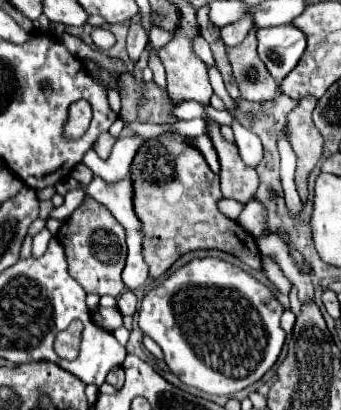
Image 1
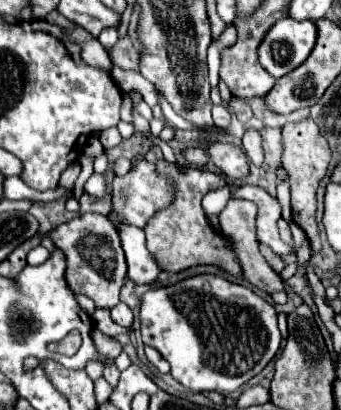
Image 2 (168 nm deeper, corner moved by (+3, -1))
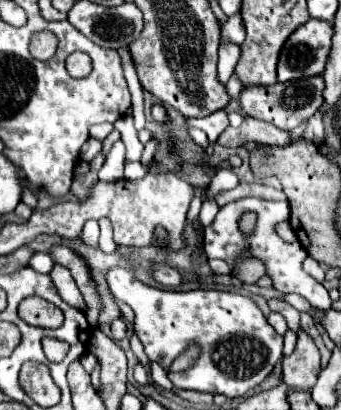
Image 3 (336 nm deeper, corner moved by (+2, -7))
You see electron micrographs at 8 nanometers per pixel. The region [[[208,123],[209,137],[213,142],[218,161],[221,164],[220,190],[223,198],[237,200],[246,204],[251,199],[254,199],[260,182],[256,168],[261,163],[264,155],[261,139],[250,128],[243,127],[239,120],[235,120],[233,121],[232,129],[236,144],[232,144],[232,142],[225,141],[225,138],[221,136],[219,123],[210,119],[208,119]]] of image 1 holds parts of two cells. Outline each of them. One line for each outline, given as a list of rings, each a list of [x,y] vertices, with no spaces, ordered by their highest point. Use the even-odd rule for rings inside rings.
[[[208,119],[209,137],[221,164],[220,190],[223,198],[248,203],[254,199],[260,179],[256,168],[241,160],[236,144],[225,141],[221,136],[219,123]]]
[[[239,120],[233,121],[232,129],[241,160],[246,165],[257,168],[264,155],[261,139],[250,128],[243,127]]]

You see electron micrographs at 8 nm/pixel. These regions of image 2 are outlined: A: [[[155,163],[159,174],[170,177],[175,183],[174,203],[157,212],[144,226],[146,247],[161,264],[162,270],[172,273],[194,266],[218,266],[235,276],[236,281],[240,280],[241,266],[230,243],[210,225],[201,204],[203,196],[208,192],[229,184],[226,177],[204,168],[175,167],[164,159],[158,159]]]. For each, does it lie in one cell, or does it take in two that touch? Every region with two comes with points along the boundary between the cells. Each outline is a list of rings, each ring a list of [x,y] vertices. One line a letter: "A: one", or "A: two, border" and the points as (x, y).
A: one

